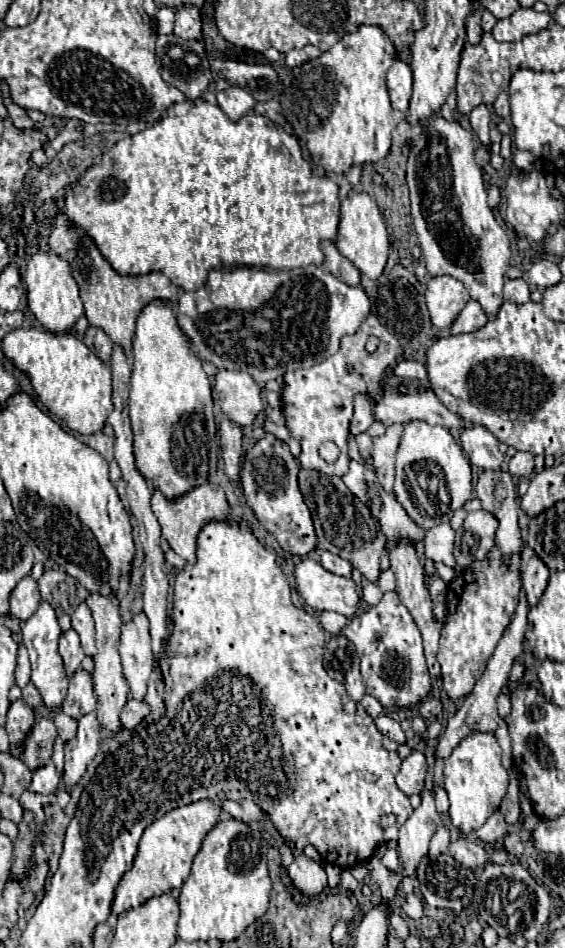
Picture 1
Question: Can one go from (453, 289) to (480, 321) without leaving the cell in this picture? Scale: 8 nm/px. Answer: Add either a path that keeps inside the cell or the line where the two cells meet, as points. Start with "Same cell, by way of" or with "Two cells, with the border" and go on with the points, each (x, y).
Two cells, with the border (448, 332), (460, 311), (471, 300)

